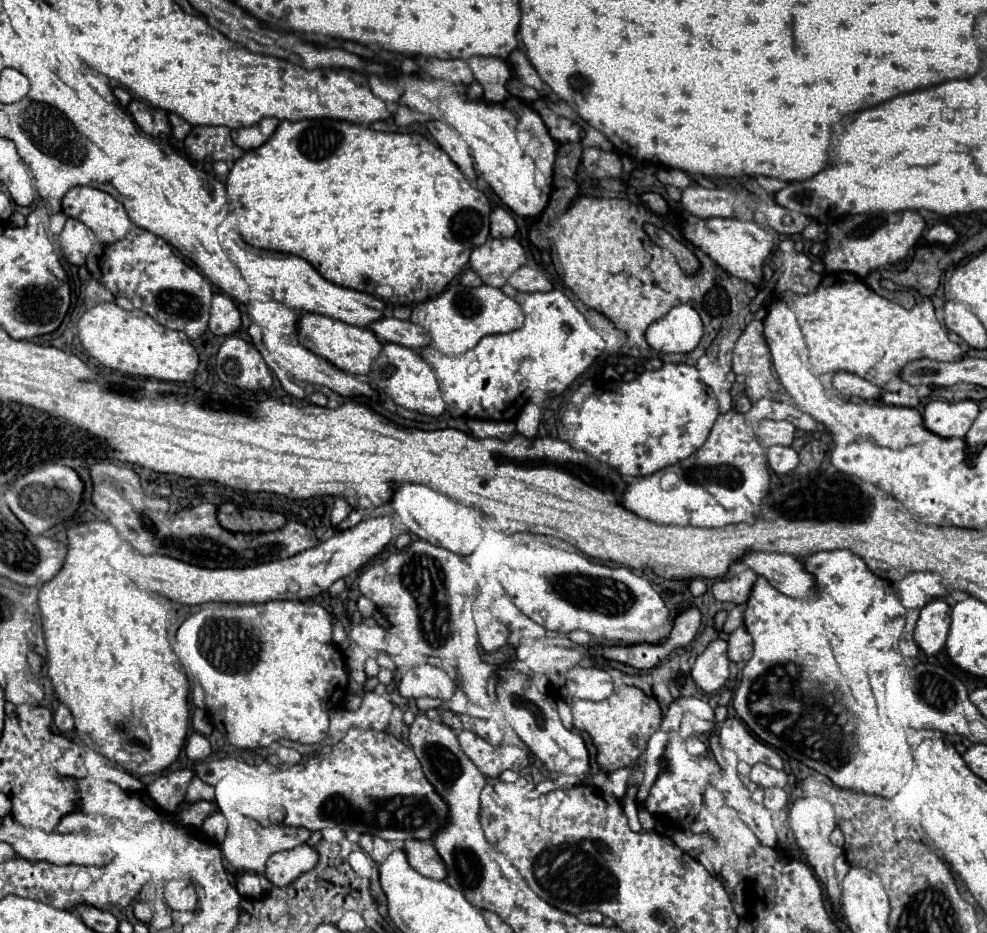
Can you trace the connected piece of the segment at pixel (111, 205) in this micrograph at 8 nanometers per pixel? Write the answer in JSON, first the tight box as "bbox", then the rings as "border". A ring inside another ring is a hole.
{"bbox":[63,186,133,244],"border":[[[77,186],[69,190],[63,198],[63,212],[89,226],[103,244],[123,240],[133,228],[123,204],[111,194],[91,186]]]}

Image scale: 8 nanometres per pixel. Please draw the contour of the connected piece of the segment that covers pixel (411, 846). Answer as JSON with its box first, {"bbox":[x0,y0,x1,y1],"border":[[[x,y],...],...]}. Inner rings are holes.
{"bbox":[401,840,445,880],"border":[[[405,840],[401,850],[407,854],[409,864],[419,874],[423,874],[427,878],[433,878],[433,880],[443,880],[445,878],[445,864],[439,858],[431,840]]]}

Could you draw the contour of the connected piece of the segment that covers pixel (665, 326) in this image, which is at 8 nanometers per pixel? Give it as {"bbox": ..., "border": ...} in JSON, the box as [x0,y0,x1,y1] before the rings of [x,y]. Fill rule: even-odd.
{"bbox":[647,306,703,352],"border":[[[675,306],[667,316],[647,328],[647,344],[659,352],[691,352],[703,336],[699,314],[687,306]]]}

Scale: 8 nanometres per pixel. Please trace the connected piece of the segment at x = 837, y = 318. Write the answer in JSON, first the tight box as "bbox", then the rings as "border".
{"bbox":[791,278,965,392],"border":[[[859,278],[829,288],[819,286],[815,292],[793,300],[791,310],[797,314],[809,346],[811,368],[817,374],[843,370],[857,374],[887,392],[899,392],[897,372],[907,362],[921,358],[953,362],[965,356],[961,346],[951,342],[945,325],[937,320],[929,298],[919,302],[913,310],[905,310],[901,304],[875,294]]]}

